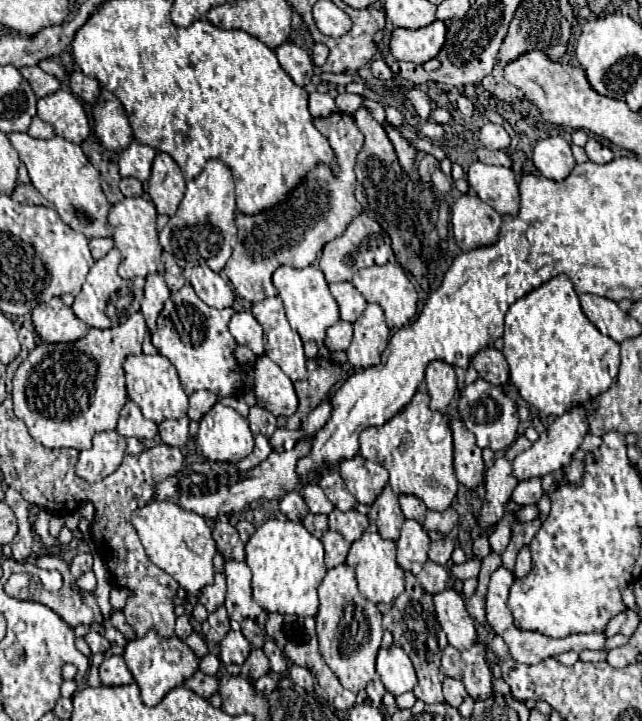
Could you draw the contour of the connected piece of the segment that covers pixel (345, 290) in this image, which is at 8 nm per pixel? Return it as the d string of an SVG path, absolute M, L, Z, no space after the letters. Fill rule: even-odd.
M332 283L330 291L340 305L340 319L354 323L366 309L366 299L352 283Z

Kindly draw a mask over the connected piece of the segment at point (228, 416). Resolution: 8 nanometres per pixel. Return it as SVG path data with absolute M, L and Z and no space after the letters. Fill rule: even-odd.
M216 403L202 417L196 443L208 461L240 461L252 453L254 435L236 409Z

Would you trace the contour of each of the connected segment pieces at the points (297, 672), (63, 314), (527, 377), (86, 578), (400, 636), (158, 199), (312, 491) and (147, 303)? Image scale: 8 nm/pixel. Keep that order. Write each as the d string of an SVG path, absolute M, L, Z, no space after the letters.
M290 665L288 673L290 673L290 679L294 681L294 685L298 685L298 687L302 687L306 691L312 691L314 689L314 677L310 675L308 669L298 667L298 665Z
M54 297L48 303L38 305L32 311L32 323L40 339L46 343L78 341L90 329L74 315L74 311L68 305L62 303L60 297Z
M556 275L538 289L530 291L526 297L518 299L506 311L506 329L504 329L504 357L510 367L510 383L518 389L520 397L544 411L546 415L562 415L570 405L582 403L590 397L604 393L616 379L620 367L620 345L602 335L580 309L578 295L572 287L572 281L566 275Z
M92 571L88 573L82 573L78 579L76 579L76 585L80 587L82 593L92 593L96 589L96 575Z
M408 571L406 573L406 591L404 595L396 597L392 603L392 615L394 615L394 645L398 645L414 663L416 675L418 675L418 687L414 689L416 699L424 703L444 703L442 695L442 681L444 675L440 673L440 657L442 651L436 641L436 615L434 615L434 603L432 595L428 595L418 579Z
M164 151L156 153L152 163L152 177L148 181L148 195L158 213L174 215L184 197L184 175L178 163Z
M316 483L302 487L300 493L302 493L302 499L306 501L310 513L314 513L314 515L316 515L316 513L328 515L328 513L334 509L334 505L328 501L326 493L324 493L324 491L320 489L320 485L316 485Z
M148 275L146 277L146 287L144 287L144 298L141 301L141 312L146 319L148 329L154 333L156 329L156 319L162 311L164 301L170 297L170 289L166 287L164 275Z

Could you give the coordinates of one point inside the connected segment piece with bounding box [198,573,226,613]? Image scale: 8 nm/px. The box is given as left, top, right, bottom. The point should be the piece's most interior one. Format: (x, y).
(212, 597)

